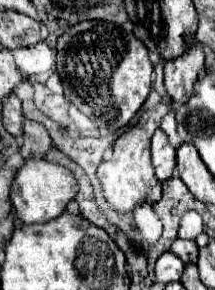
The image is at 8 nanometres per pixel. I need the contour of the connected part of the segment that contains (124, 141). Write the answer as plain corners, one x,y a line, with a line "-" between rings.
172,101
166,103
158,103
150,109
146,109
140,117
140,121
130,127
128,131
124,131
116,143
114,143
114,153
110,161
100,163
96,175
102,181
102,189
104,189
104,197
108,199
108,203
120,211
120,213
128,213
132,211
138,203
144,201
158,201
162,195
162,185
160,181
156,181
156,173
152,169
152,159
150,159
150,139
154,135
154,131
160,127
162,117
168,113
168,109
172,109

